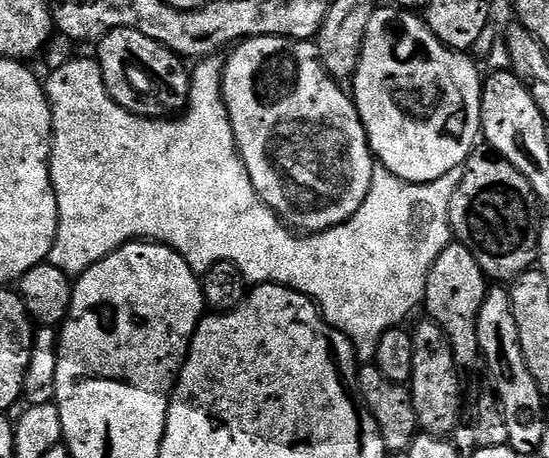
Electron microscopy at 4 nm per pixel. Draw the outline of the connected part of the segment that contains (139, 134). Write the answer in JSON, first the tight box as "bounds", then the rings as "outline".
{"bounds":[45,56,462,363],"outline":[[[208,56],[198,59],[194,63],[193,69],[190,71],[191,91],[187,96],[187,105],[182,113],[172,117],[175,118],[172,122],[167,118],[162,118],[163,116],[142,118],[117,105],[105,88],[103,77],[101,76],[101,68],[94,57],[72,57],[65,64],[61,64],[61,68],[51,70],[48,73],[48,78],[45,78],[45,89],[47,103],[51,106],[51,183],[57,196],[57,212],[59,213],[57,236],[53,240],[53,248],[49,259],[51,265],[61,268],[61,272],[65,272],[69,276],[78,276],[87,271],[93,264],[97,264],[105,256],[109,256],[117,248],[121,248],[125,243],[136,240],[162,242],[164,246],[170,246],[171,249],[176,250],[185,259],[189,264],[189,268],[200,276],[213,264],[229,261],[243,273],[243,277],[247,279],[248,283],[289,286],[298,294],[304,294],[306,298],[311,299],[319,307],[323,319],[334,330],[340,330],[351,341],[351,346],[355,350],[355,357],[360,363],[374,363],[377,344],[381,344],[381,336],[385,336],[385,332],[389,332],[395,326],[403,326],[406,323],[406,318],[418,306],[420,309],[421,303],[427,297],[429,272],[433,268],[439,253],[451,245],[453,241],[451,221],[449,220],[449,204],[453,200],[453,192],[457,192],[457,184],[461,184],[462,169],[445,172],[445,176],[441,176],[441,180],[406,182],[393,172],[386,170],[383,166],[376,165],[373,172],[373,180],[369,184],[369,196],[365,196],[361,208],[357,208],[357,212],[353,217],[328,230],[307,232],[302,236],[297,236],[296,231],[283,223],[259,199],[253,184],[249,180],[249,172],[241,160],[238,148],[235,146],[233,128],[223,103],[223,64],[224,59],[219,56]]]}

